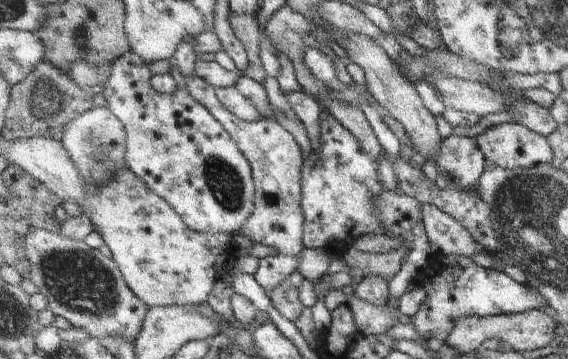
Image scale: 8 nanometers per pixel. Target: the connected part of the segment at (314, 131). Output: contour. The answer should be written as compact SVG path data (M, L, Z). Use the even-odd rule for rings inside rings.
M297 91L296 93L287 94L284 96L294 112L298 115L306 134L311 142L311 148L319 154L319 138L321 138L321 128L319 128L319 118L321 118L321 112L325 109L320 105L320 102L307 94L305 91Z

